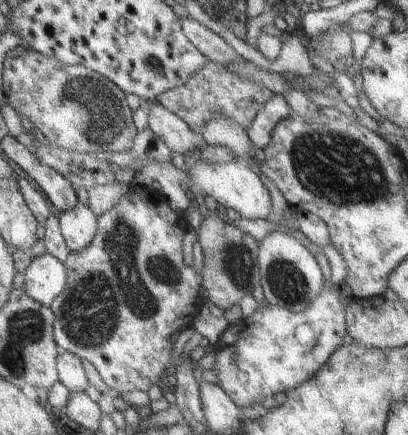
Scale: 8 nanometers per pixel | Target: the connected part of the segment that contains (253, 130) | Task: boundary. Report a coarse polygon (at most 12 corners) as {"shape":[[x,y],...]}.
{"shape":[[284,94],[262,105],[246,129],[258,153],[270,144],[275,126],[289,113]]}

